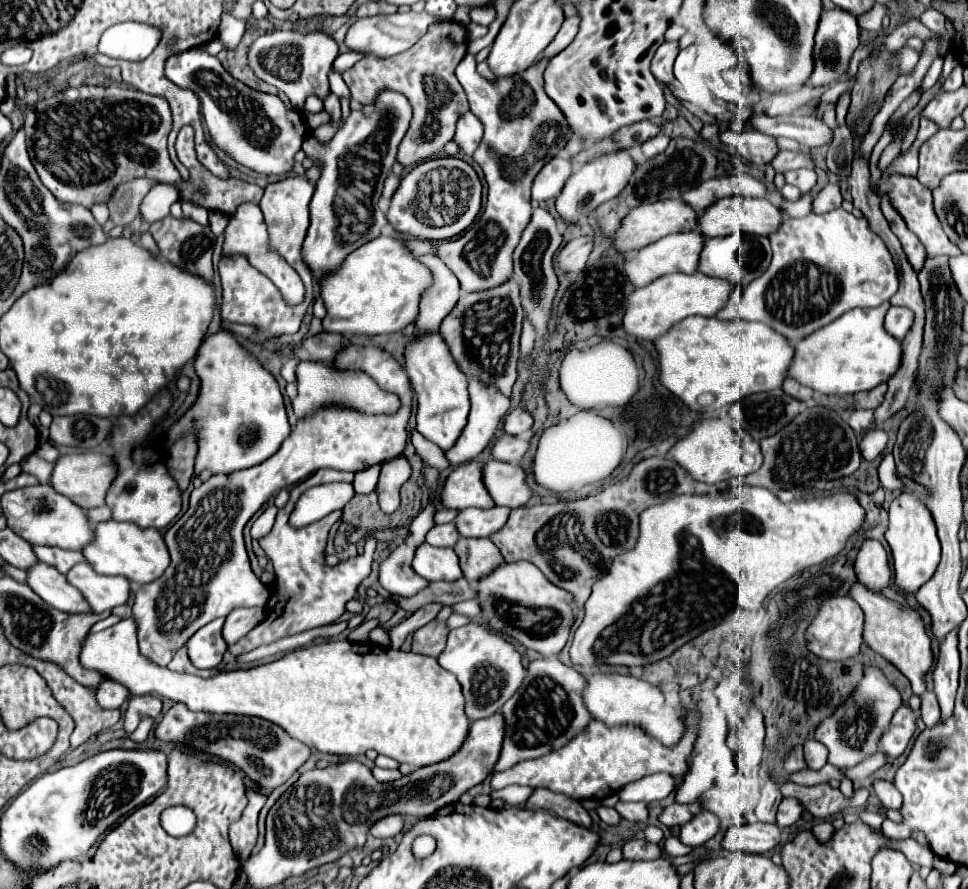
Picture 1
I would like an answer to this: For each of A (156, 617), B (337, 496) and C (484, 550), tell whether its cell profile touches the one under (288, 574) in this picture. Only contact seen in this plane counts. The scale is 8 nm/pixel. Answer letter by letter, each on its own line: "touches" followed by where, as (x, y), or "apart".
A: touches (316, 471)
B: touches (311, 522)
C: apart

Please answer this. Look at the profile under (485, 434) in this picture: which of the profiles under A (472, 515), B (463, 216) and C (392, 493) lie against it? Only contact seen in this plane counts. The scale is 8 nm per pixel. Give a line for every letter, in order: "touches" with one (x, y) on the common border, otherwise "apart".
A: apart
B: apart
C: apart

